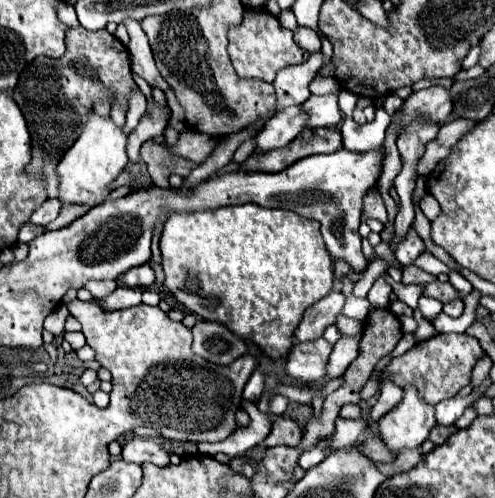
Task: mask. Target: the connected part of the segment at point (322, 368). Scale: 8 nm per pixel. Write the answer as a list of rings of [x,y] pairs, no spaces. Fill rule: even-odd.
[[[324,338],[296,344],[286,360],[288,376],[294,382],[304,382],[304,384],[312,384],[324,378],[330,352],[332,352],[332,346]]]

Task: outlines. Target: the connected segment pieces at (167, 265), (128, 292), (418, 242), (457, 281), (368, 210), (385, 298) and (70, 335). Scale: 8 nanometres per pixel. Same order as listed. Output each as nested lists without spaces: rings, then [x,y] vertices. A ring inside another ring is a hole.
[[[242,204],[242,206],[226,206],[226,208],[218,208],[218,210],[206,210],[206,212],[194,212],[194,214],[172,214],[162,230],[162,238],[160,238],[160,250],[162,250],[162,268],[166,272],[166,280],[164,286],[176,296],[176,300],[180,304],[184,304],[192,314],[210,320],[210,322],[220,322],[224,326],[228,326],[236,336],[254,342],[266,356],[270,356],[272,360],[278,360],[282,356],[286,356],[292,348],[292,336],[296,326],[302,320],[302,314],[308,306],[312,306],[314,302],[318,302],[320,298],[324,298],[334,284],[334,270],[332,270],[332,258],[324,246],[322,234],[320,234],[320,224],[314,220],[306,220],[290,210],[268,210],[268,208],[260,208],[256,204]]]
[[[118,286],[112,294],[106,298],[98,300],[98,304],[106,310],[122,310],[122,308],[132,308],[142,302],[142,290],[140,288],[128,288],[128,286]]]
[[[410,226],[410,230],[406,232],[406,236],[398,242],[398,246],[396,246],[396,258],[398,258],[398,262],[402,264],[402,266],[410,266],[412,264],[412,260],[416,258],[416,256],[420,256],[424,252],[424,242],[422,242],[422,238],[418,236],[418,232]]]
[[[451,270],[448,274],[449,282],[455,287],[460,288],[464,294],[468,294],[470,290],[472,290],[472,284],[464,278],[460,272],[454,272],[454,270]]]
[[[372,188],[372,192],[368,192],[368,196],[364,196],[364,208],[362,208],[362,214],[386,225],[388,214],[386,208],[384,208],[384,202],[382,202],[382,196],[380,196],[378,188]]]
[[[384,276],[376,278],[374,286],[370,288],[368,292],[368,300],[372,306],[380,306],[380,308],[386,308],[390,304],[390,292],[392,292],[392,286],[388,286],[384,282]]]
[[[64,332],[64,340],[70,342],[70,346],[72,346],[74,352],[80,350],[86,344],[86,338],[84,338],[82,332]]]

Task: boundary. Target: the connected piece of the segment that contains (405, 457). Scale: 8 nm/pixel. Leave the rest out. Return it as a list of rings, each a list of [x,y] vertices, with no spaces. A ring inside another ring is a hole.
[[[402,450],[400,456],[394,462],[376,462],[376,468],[384,474],[384,476],[392,476],[398,472],[408,472],[410,468],[414,468],[418,462],[422,460],[422,452],[420,450]]]

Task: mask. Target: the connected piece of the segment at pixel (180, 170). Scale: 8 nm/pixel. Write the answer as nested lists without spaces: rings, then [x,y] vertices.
[[[146,140],[142,144],[140,156],[146,162],[146,168],[148,168],[152,182],[160,188],[168,186],[170,174],[178,174],[178,176],[186,178],[196,168],[194,162],[172,154],[166,144],[156,144],[154,140]]]

